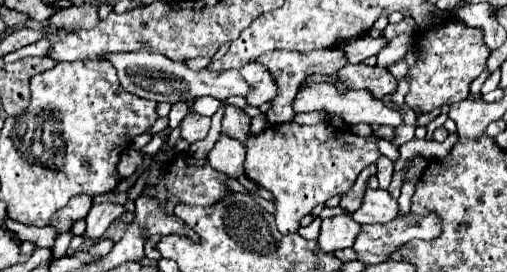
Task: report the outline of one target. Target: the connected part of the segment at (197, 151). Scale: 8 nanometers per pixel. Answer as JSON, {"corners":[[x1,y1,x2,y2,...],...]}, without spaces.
{"corners":[[222,102,218,111,211,117,211,129,209,134,206,135,206,139,204,139,204,141,198,141,198,143,192,143,192,145,190,145,190,155,194,155,196,159,198,159,198,157,202,159,202,157,206,157,206,155,210,153,210,149,216,145,216,141,218,141,218,137,220,137,222,115,227,106,227,103]]}

